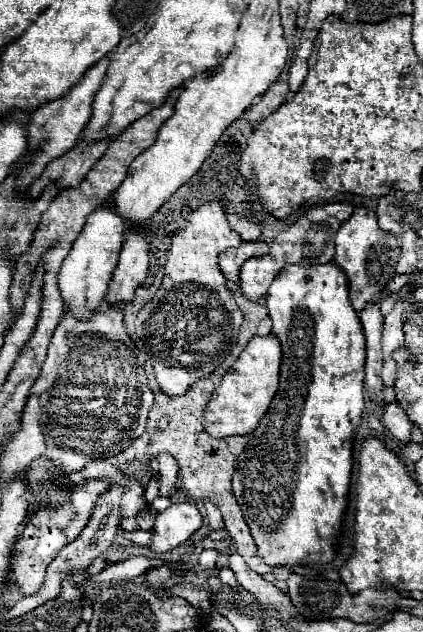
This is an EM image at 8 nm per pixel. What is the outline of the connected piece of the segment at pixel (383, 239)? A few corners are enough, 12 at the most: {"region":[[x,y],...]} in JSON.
{"region":[[356,208],[334,262],[358,312],[394,278],[400,238]]}

